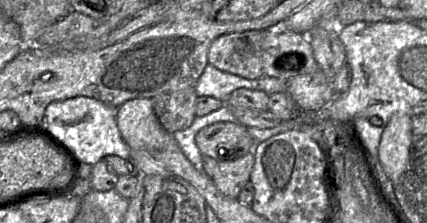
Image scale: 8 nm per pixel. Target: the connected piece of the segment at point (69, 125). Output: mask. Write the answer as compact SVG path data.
M86 96L55 101L45 108L42 125L64 142L80 163L94 165L108 155L129 158L131 149L117 127L117 108Z

